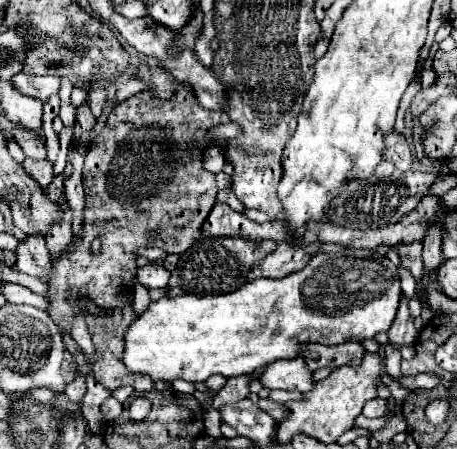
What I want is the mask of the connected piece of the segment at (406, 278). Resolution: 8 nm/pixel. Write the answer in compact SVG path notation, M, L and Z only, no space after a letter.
M399 267L401 288L410 299L417 298L416 281L409 270Z

